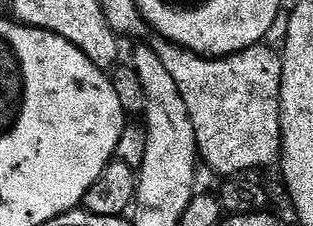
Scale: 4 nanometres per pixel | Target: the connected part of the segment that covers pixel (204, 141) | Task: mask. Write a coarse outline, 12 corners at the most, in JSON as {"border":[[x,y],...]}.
{"border":[[169,47],[214,170],[277,163],[282,59]]}

